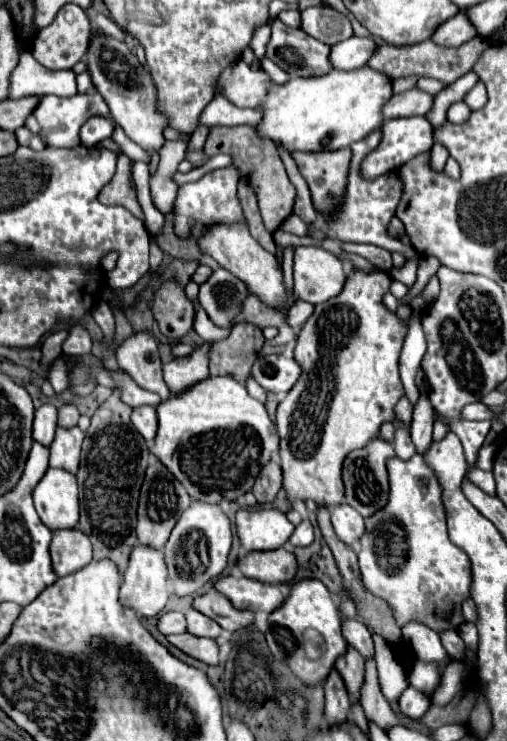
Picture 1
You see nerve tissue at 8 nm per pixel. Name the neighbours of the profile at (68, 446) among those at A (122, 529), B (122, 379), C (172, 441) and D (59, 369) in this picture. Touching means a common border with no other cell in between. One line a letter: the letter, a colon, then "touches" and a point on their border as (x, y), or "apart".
A: touches (78, 467)
B: apart
C: apart
D: apart

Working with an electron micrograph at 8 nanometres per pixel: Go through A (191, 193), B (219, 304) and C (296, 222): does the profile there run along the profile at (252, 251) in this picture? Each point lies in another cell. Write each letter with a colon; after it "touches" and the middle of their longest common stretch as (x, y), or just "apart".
A: touches (224, 224)
B: touches (237, 278)
C: apart

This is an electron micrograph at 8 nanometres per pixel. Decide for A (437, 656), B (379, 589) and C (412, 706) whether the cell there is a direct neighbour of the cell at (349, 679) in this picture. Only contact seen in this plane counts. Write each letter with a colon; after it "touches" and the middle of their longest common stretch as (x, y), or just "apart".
A: apart
B: apart
C: apart

